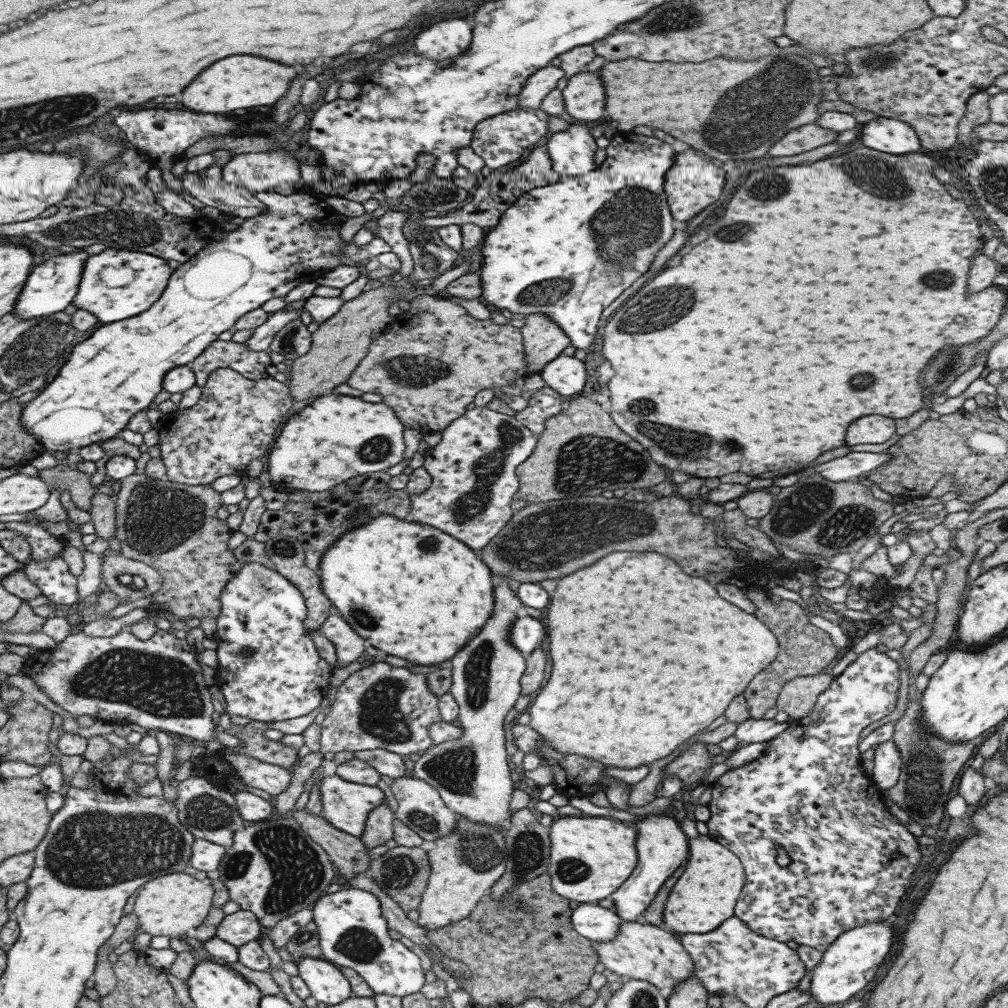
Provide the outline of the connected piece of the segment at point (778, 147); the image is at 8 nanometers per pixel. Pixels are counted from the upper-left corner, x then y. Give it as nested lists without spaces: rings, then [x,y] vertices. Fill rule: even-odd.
[[[806,124],[785,133],[771,148],[767,149],[766,154],[771,157],[795,156],[795,154],[833,143],[836,136],[837,132],[821,128],[819,124]]]

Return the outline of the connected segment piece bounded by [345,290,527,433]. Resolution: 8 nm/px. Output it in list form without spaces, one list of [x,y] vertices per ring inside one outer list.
[[[427,290],[418,291],[415,296],[408,298],[409,309],[407,311],[394,311],[392,312],[389,322],[381,335],[375,340],[371,340],[366,356],[357,364],[353,372],[347,378],[345,384],[353,389],[357,389],[362,393],[377,394],[383,398],[383,404],[389,406],[393,410],[393,414],[399,418],[399,422],[403,424],[404,428],[413,428],[413,430],[421,431],[422,433],[432,430],[440,431],[445,428],[449,422],[461,416],[466,410],[465,406],[472,402],[474,395],[481,390],[496,390],[509,389],[509,384],[513,383],[516,376],[525,377],[525,367],[523,361],[523,346],[522,335],[520,330],[513,328],[509,324],[498,326],[491,323],[490,320],[476,320],[473,319],[459,304],[451,302],[448,299],[437,299],[428,293]]]

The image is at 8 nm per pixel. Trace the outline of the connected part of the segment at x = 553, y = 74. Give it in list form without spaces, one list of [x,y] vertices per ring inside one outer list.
[[[551,64],[545,65],[543,68],[533,72],[527,78],[527,82],[523,84],[523,88],[521,88],[519,94],[517,94],[517,106],[515,108],[539,108],[541,99],[549,91],[556,88],[555,83],[559,78],[563,78],[563,69]]]

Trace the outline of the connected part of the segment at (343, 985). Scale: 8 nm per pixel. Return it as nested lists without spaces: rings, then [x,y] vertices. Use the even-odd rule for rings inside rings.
[[[301,958],[295,965],[297,975],[317,1003],[335,1006],[353,996],[348,980],[341,974],[340,968],[331,962],[322,958]]]

